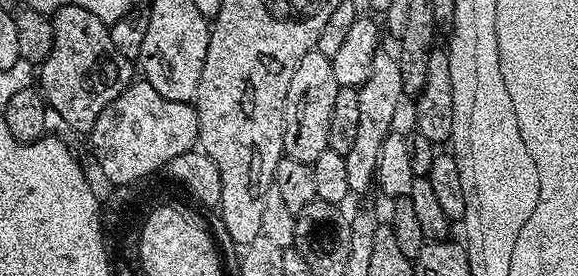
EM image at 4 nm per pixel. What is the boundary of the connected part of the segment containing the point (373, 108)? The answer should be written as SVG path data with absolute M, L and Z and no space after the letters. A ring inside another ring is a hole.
M379 51L372 59L372 71L363 85L357 86L360 99L360 124L352 151L348 151L348 187L351 194L366 193L375 184L375 173L385 139L395 128L394 120L398 117L398 104L404 101L400 83L398 58L393 52Z

